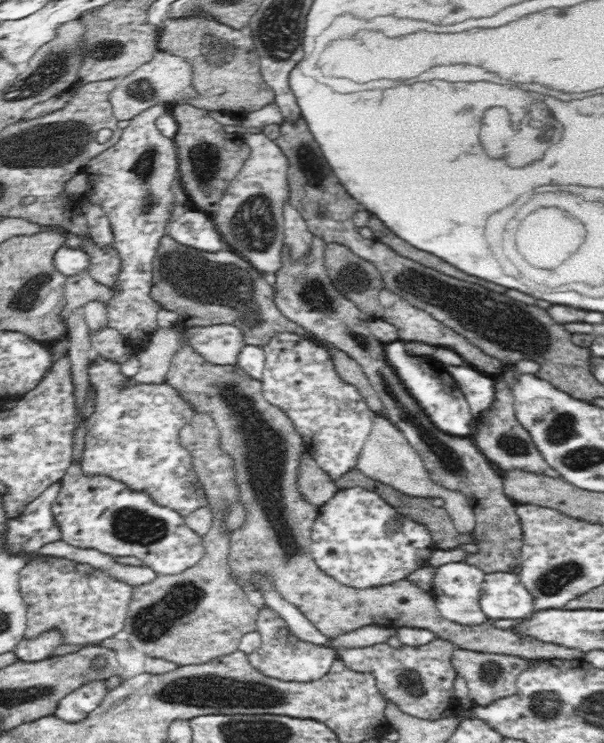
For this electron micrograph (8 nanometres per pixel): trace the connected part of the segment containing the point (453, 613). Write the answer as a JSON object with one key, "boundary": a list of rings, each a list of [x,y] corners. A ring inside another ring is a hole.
{"boundary":[[[450,562],[444,566],[436,568],[436,578],[434,578],[434,588],[432,588],[432,596],[434,602],[440,610],[440,614],[456,624],[462,626],[478,626],[484,624],[486,620],[490,620],[484,612],[482,612],[482,584],[484,584],[486,572],[476,568],[476,566],[468,566],[464,562]]]}

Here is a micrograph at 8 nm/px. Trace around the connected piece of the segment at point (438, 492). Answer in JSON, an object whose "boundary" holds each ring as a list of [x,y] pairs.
{"boundary":[[[374,412],[374,428],[370,432],[370,436],[366,438],[366,444],[362,446],[360,454],[358,454],[358,466],[356,472],[380,480],[396,490],[400,490],[400,494],[408,494],[408,498],[444,498],[446,500],[446,510],[450,514],[450,518],[456,522],[456,530],[462,534],[470,534],[476,528],[476,512],[474,506],[470,504],[470,500],[454,490],[446,490],[442,486],[438,486],[436,482],[432,482],[430,472],[426,472],[426,464],[422,462],[420,454],[412,448],[412,444],[404,438],[402,430],[398,430],[388,418],[386,414],[376,414]]]}

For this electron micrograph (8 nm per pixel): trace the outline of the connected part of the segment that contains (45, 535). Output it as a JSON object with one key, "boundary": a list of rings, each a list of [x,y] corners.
{"boundary":[[[62,480],[54,482],[40,498],[30,502],[18,518],[8,522],[6,548],[10,554],[32,554],[34,550],[64,538],[52,512],[52,502],[60,494],[60,484]]]}

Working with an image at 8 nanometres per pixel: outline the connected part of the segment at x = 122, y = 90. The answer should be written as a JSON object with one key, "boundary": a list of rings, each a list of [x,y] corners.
{"boundary":[[[158,52],[150,62],[136,68],[132,74],[118,78],[116,88],[110,92],[110,104],[114,110],[114,118],[132,120],[136,114],[148,110],[154,104],[180,104],[182,96],[196,96],[192,90],[192,74],[194,68],[186,58],[174,56],[170,52]]]}

